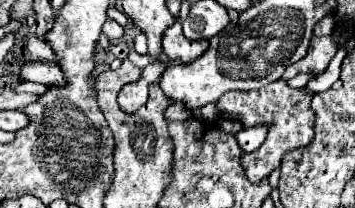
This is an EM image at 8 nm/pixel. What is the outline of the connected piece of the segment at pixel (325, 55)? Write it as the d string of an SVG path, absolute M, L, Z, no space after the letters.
M328 36L328 38L312 38L306 58L302 58L300 62L288 66L288 70L282 74L282 78L290 80L292 76L296 76L300 72L320 74L320 72L326 70L328 62L334 58L336 52L338 52L338 46L336 46L336 42L332 42L332 36Z

